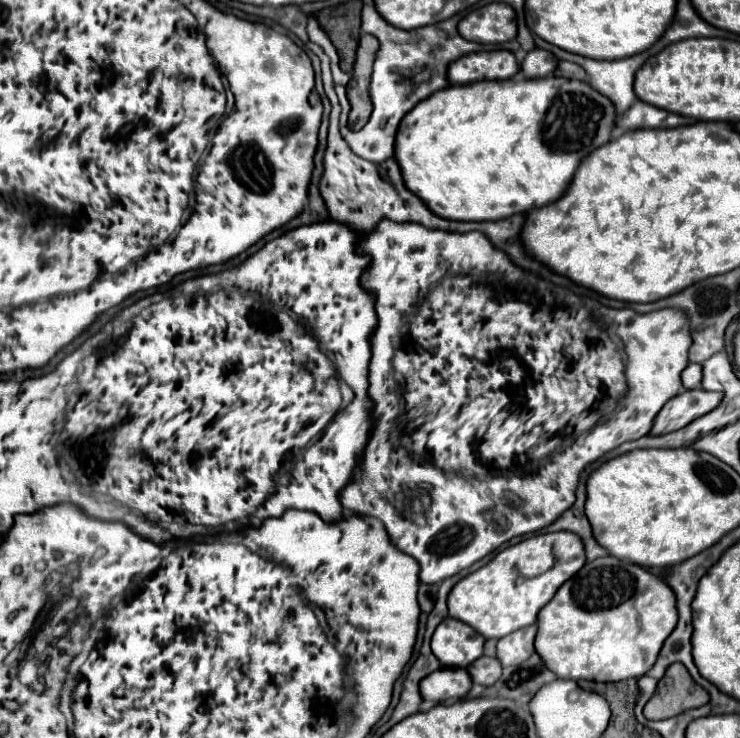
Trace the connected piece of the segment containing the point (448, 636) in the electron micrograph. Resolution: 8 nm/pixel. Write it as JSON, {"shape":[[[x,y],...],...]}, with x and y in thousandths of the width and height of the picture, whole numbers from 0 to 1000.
{"shape":[[[601,837],[582,864],[582,881],[596,902],[618,905],[642,897],[653,886],[653,873],[655,864],[650,859],[615,837]]]}

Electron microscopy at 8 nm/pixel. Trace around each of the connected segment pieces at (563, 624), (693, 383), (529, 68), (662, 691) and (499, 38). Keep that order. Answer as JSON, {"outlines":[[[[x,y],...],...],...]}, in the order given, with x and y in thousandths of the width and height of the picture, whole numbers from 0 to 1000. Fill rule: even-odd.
{"outlines":[[[[818,753],[793,762],[731,824],[726,835],[723,883],[731,889],[736,902],[761,921],[836,924],[847,919],[866,919],[885,900],[899,864],[912,851],[912,843],[912,805],[893,783],[853,762]]],[[[931,493],[923,504],[920,504],[920,518],[923,526],[942,526],[947,518],[947,493]]],[[[718,68],[709,76],[709,81],[701,87],[709,106],[736,106],[747,100],[750,89],[753,89],[750,76],[736,68]]],[[[907,900],[891,921],[885,940],[872,954],[869,967],[874,976],[899,976],[955,951],[958,940],[936,924],[928,905],[923,900]]],[[[658,5],[631,19],[620,35],[620,46],[628,54],[647,60],[680,60],[699,49],[696,16],[685,5]]]]}

